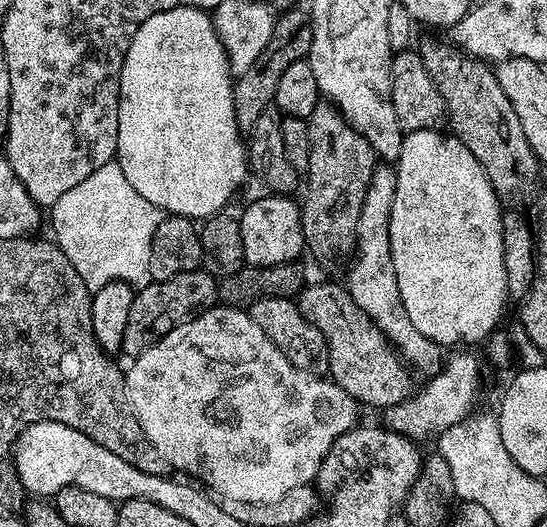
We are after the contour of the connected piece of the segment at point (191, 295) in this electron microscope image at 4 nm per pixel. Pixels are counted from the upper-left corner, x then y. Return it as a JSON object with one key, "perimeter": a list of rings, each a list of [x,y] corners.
{"perimeter":[[[200,269],[186,271],[182,275],[174,275],[165,281],[152,281],[136,293],[134,303],[130,307],[130,315],[126,319],[126,335],[122,335],[122,353],[128,359],[135,359],[146,347],[160,340],[170,331],[189,320],[188,305],[191,312],[198,314],[205,309],[213,308],[218,301],[218,281]]]}

